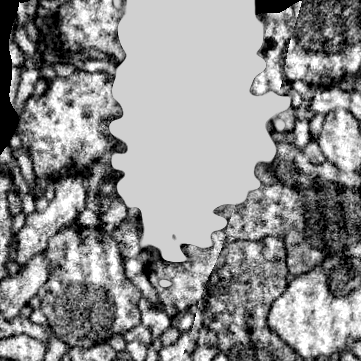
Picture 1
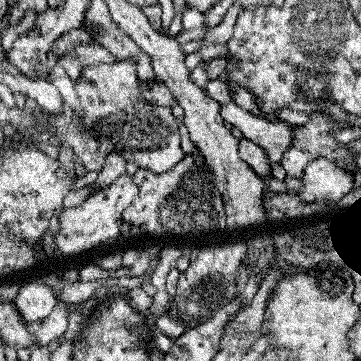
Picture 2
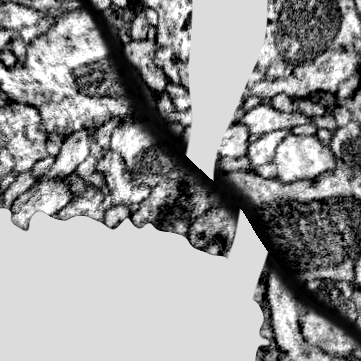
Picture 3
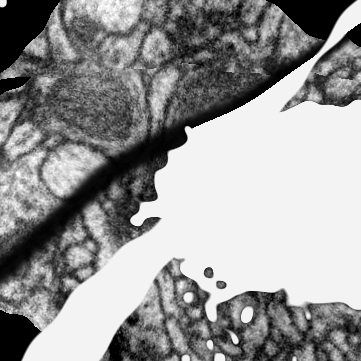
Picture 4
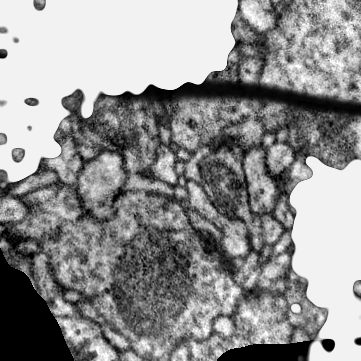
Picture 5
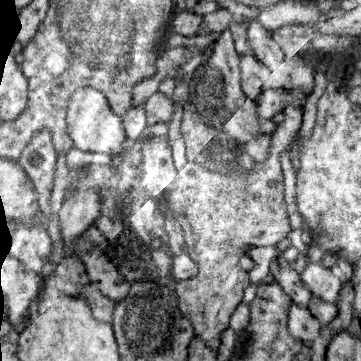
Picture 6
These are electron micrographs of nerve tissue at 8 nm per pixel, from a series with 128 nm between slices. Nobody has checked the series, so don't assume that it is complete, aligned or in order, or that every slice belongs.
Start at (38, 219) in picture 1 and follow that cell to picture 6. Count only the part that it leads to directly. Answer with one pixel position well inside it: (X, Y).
(267, 53)

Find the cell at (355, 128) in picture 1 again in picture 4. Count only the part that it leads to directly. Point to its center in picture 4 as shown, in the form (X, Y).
(77, 167)

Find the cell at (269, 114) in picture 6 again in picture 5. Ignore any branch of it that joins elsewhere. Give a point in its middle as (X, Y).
(279, 156)

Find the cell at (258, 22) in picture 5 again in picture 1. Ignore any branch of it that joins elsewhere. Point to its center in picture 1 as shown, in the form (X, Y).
(29, 352)

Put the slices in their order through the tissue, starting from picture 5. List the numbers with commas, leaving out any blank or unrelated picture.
5, 6, 4, 2, 3, 1

